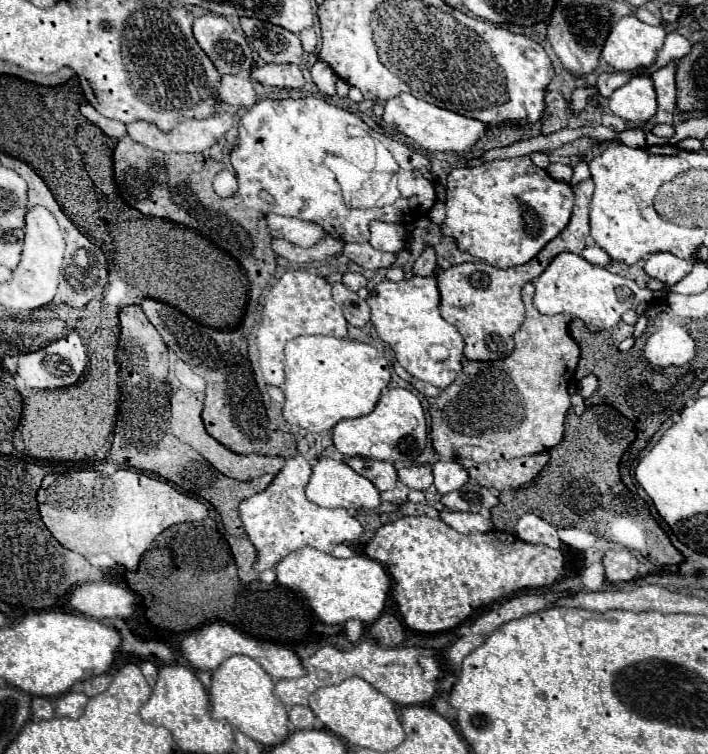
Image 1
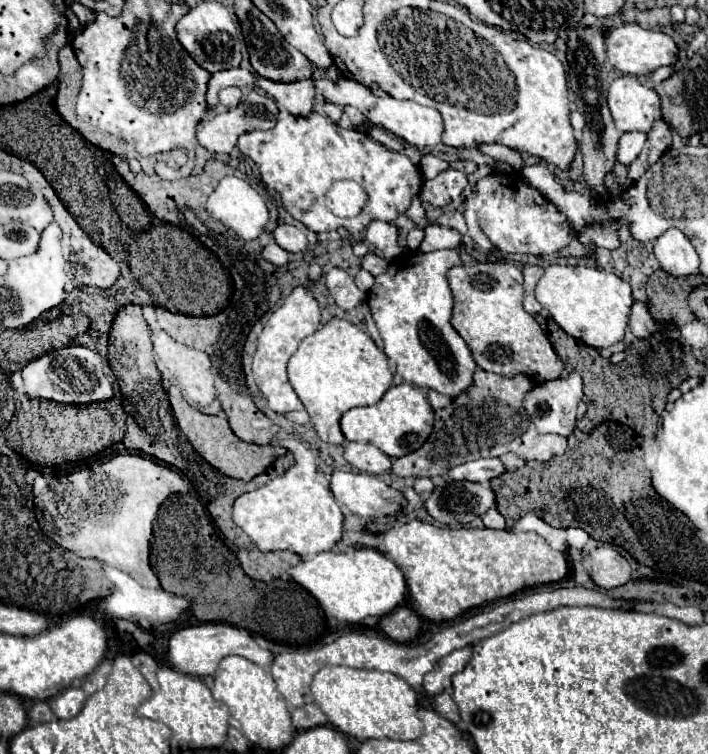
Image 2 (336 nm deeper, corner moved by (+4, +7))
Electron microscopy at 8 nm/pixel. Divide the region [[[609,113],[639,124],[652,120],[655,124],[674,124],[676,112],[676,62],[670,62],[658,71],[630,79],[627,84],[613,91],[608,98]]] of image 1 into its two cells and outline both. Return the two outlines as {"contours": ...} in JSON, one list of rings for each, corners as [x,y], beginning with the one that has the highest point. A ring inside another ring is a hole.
{"contours":[[[[676,62],[650,74],[657,96],[657,112],[652,118],[655,124],[674,124],[676,112]]],[[[649,75],[630,79],[608,98],[609,113],[634,124],[652,120],[657,106],[655,87]]]]}

